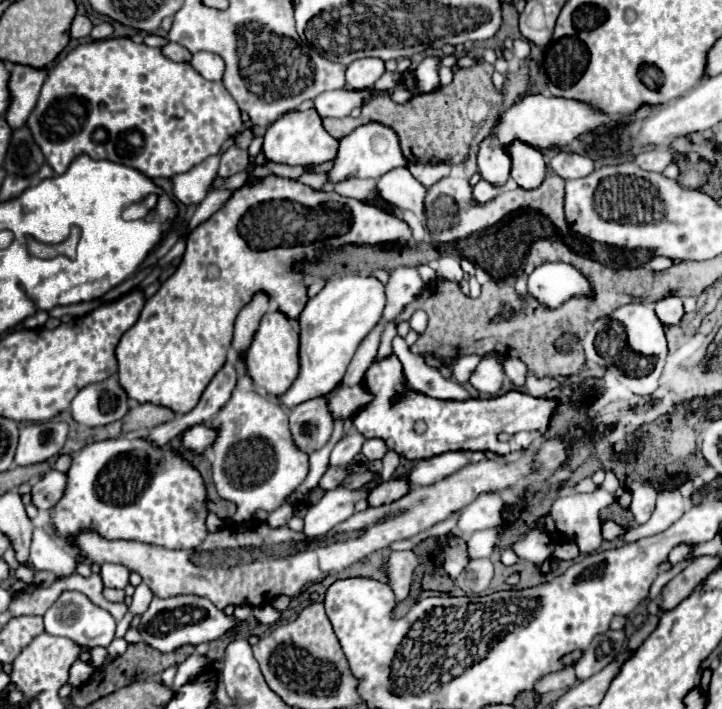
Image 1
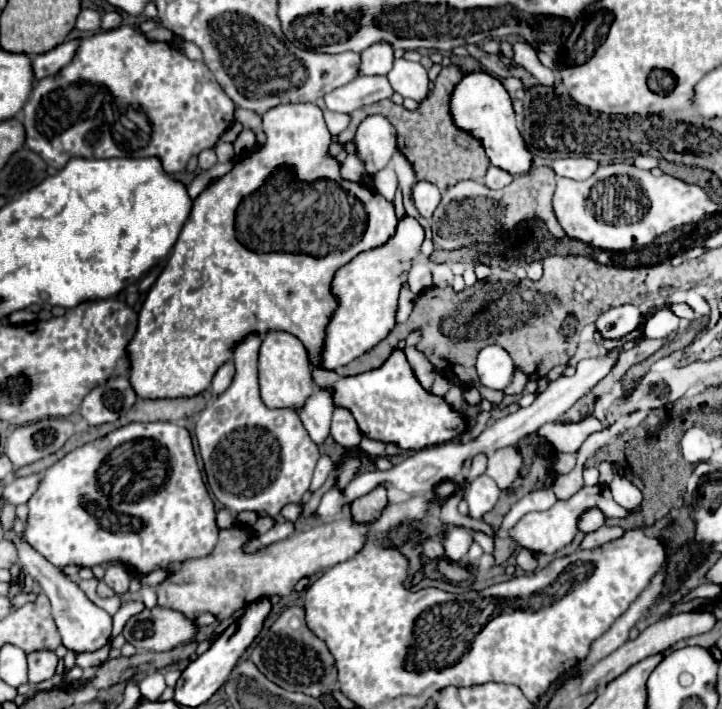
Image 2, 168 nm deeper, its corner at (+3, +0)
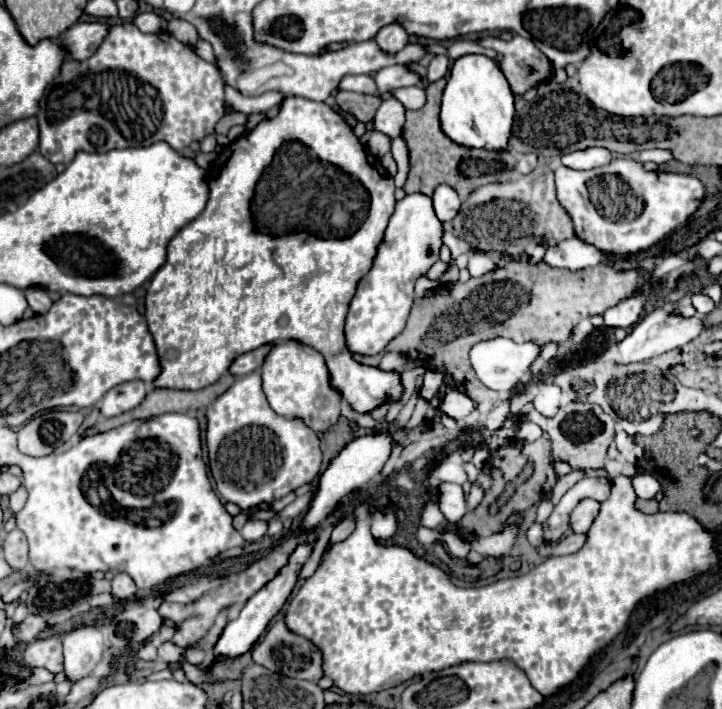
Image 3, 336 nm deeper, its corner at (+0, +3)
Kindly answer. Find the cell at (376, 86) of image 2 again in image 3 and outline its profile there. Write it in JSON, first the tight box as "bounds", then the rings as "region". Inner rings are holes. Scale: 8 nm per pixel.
{"bounds":[376,65,422,93],"region":[[[392,65],[392,67],[384,67],[376,73],[376,85],[380,89],[380,93],[388,93],[396,87],[410,87],[422,85],[422,77],[418,73],[414,73],[410,69],[410,65]]]}

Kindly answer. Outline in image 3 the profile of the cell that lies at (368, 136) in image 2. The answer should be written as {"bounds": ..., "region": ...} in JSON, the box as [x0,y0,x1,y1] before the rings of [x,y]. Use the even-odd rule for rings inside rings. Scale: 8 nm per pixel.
{"bounds":[374,97,406,139],"region":[[[390,97],[390,99],[382,101],[382,105],[378,107],[378,111],[374,115],[374,127],[394,139],[394,137],[402,135],[404,113],[406,113],[404,105],[398,99]]]}

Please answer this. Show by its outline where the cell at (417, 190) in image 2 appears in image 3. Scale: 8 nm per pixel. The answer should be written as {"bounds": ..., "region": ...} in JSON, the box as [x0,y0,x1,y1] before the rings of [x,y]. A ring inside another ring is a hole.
{"bounds":[432,185,462,223],"region":[[[440,185],[440,189],[436,189],[436,193],[432,195],[432,201],[434,201],[434,209],[436,209],[438,219],[444,223],[452,221],[458,215],[460,205],[462,205],[458,193],[448,185]]]}

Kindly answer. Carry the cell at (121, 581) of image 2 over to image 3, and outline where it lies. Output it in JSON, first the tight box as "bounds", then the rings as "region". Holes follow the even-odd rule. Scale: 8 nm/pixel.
{"bounds":[112,573,136,599],"region":[[[116,573],[112,579],[112,595],[118,599],[130,599],[136,595],[136,583],[126,573]]]}

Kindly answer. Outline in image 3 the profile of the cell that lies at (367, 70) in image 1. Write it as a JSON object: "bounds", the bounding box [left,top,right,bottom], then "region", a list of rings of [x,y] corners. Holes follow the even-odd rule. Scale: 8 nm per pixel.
{"bounds":[374,23,410,53],"region":[[[392,23],[392,25],[382,27],[374,39],[380,45],[380,49],[384,49],[386,53],[398,53],[402,47],[408,45],[410,35],[400,23]]]}

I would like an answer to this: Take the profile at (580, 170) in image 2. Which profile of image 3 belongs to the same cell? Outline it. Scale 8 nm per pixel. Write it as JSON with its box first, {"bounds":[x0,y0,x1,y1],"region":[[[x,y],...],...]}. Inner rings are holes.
{"bounds":[562,147,612,169],"region":[[[588,147],[582,151],[572,151],[568,155],[562,155],[562,163],[570,169],[594,169],[608,165],[612,161],[612,153],[602,147]]]}

